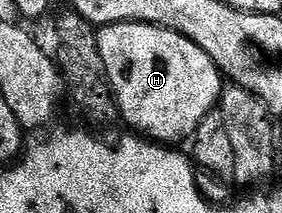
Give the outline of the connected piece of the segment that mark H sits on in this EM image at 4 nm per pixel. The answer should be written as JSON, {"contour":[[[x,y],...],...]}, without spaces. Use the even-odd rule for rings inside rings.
{"contour":[[[107,24],[98,31],[97,37],[117,98],[120,119],[126,120],[134,133],[158,144],[177,146],[184,136],[192,137],[207,114],[218,107],[223,93],[221,71],[204,50],[183,34],[153,24]]]}

